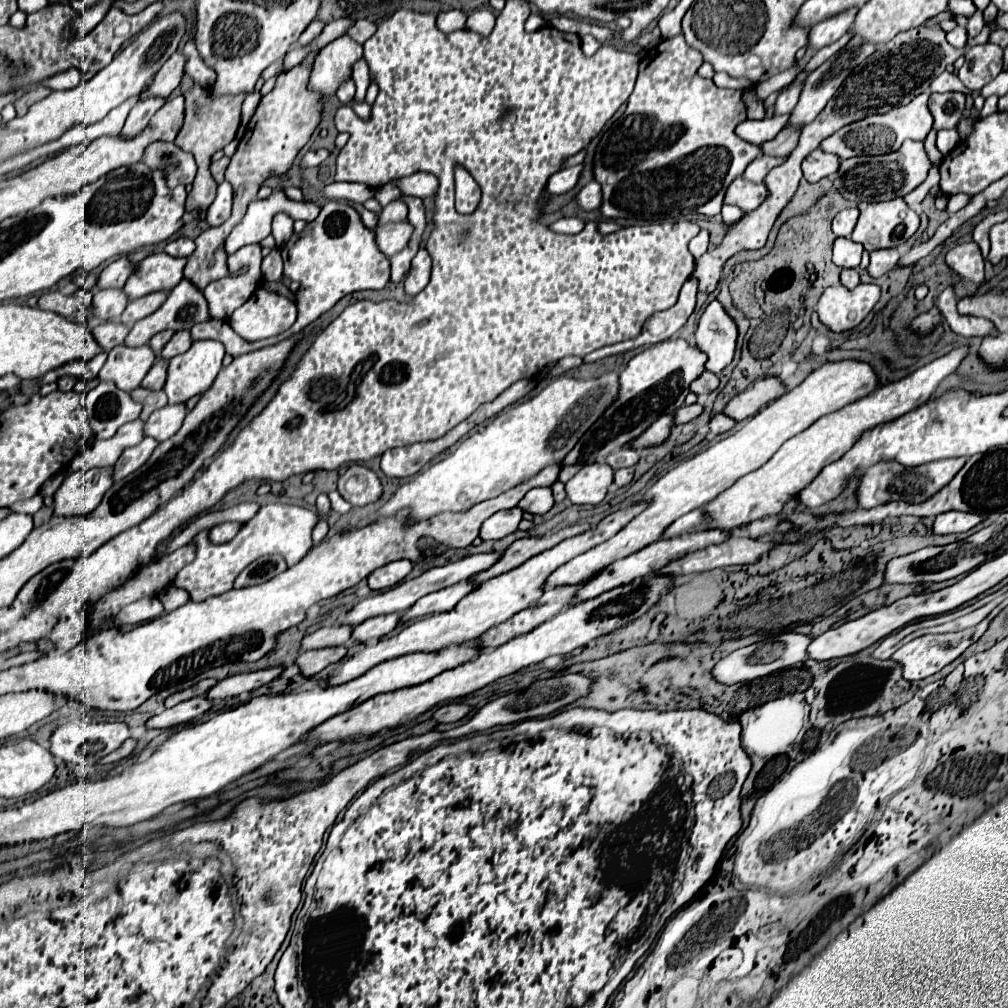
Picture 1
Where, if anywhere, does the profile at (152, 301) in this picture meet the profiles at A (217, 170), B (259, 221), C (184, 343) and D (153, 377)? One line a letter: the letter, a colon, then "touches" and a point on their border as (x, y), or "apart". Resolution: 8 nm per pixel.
A: apart
B: apart
C: apart
D: apart

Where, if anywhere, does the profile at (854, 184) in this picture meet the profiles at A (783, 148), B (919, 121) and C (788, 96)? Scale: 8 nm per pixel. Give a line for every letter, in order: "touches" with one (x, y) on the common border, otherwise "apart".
A: apart
B: touches (884, 153)
C: apart

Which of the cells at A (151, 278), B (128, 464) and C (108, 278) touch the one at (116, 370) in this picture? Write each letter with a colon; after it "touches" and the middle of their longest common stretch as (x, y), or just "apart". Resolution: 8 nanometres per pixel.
A: apart
B: apart
C: apart

